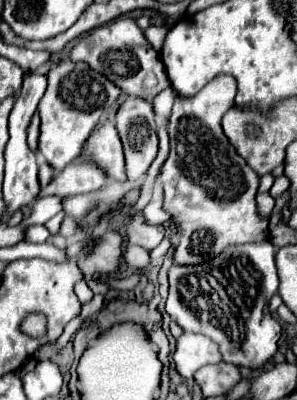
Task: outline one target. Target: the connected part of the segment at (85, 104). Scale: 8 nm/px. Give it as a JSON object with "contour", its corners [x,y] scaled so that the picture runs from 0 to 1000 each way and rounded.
{"contour":[[[239,150],[185,160],[185,168],[158,180],[158,225],[131,255],[131,380],[185,425],[212,425],[226,410],[266,395],[286,350],[306,340],[360,270],[360,195],[347,185]]]}

